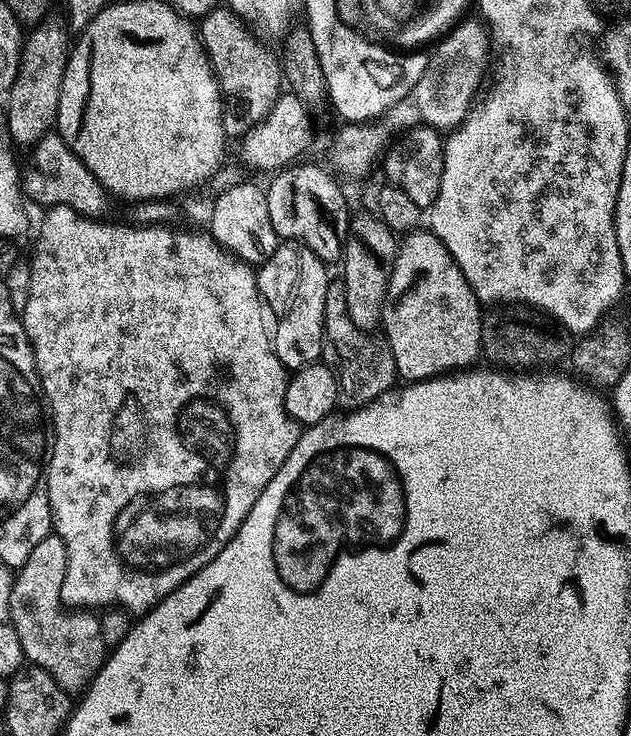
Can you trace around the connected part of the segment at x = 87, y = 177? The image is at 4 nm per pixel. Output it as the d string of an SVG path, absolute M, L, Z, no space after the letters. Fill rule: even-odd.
M47 134L31 149L32 165L22 172L22 192L29 201L36 204L44 204L48 208L54 206L66 206L75 212L81 212L83 216L93 218L101 215L100 211L110 201L109 193L86 170L86 166L66 146L66 142L58 134Z

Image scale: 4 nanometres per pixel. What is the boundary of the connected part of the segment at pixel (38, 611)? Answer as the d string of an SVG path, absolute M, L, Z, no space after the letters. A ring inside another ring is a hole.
M50 534L30 550L30 558L15 573L12 589L10 590L10 602L8 620L18 630L18 639L22 642L24 659L31 667L46 670L58 686L62 686L69 694L80 694L92 683L92 679L98 674L98 670L106 659L106 649L102 642L102 630L100 621L88 610L66 610L60 603L60 587L66 578L68 569L68 555L62 538Z

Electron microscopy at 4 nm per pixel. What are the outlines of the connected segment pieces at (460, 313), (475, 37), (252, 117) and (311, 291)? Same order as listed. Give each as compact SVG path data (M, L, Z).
M413 230L399 241L396 249L396 261L392 263L392 273L388 279L388 289L386 290L386 298L384 299L384 309L380 315L382 321L382 336L386 341L388 349L394 354L394 366L396 367L397 377L401 381L411 382L413 380L429 380L431 376L442 376L453 370L464 370L469 366L477 363L476 355L481 355L480 346L480 325L482 323L481 301L477 300L474 290L466 282L466 278L462 274L462 270L454 262L454 258L450 254L450 250L446 250L446 246L440 241L430 230Z
M479 19L467 20L457 23L435 45L437 48L430 52L426 70L422 78L418 78L418 86L414 86L410 97L410 104L416 107L417 114L424 119L421 121L435 130L455 130L468 119L474 108L472 99L488 68L489 29Z
M218 6L213 12L205 14L199 21L198 31L200 41L208 51L212 68L216 71L216 80L220 83L220 94L224 102L225 133L229 137L243 137L257 124L262 123L273 106L281 99L282 75L279 59L275 55L272 57L271 50L262 41L256 40L255 34L252 33L255 31L227 6Z
M296 240L277 243L274 254L270 254L270 258L259 265L256 272L256 284L260 292L268 292L272 308L284 316L284 324L280 324L278 358L289 370L305 368L307 364L315 364L324 356L324 311L326 290L330 283L328 272L329 265Z

